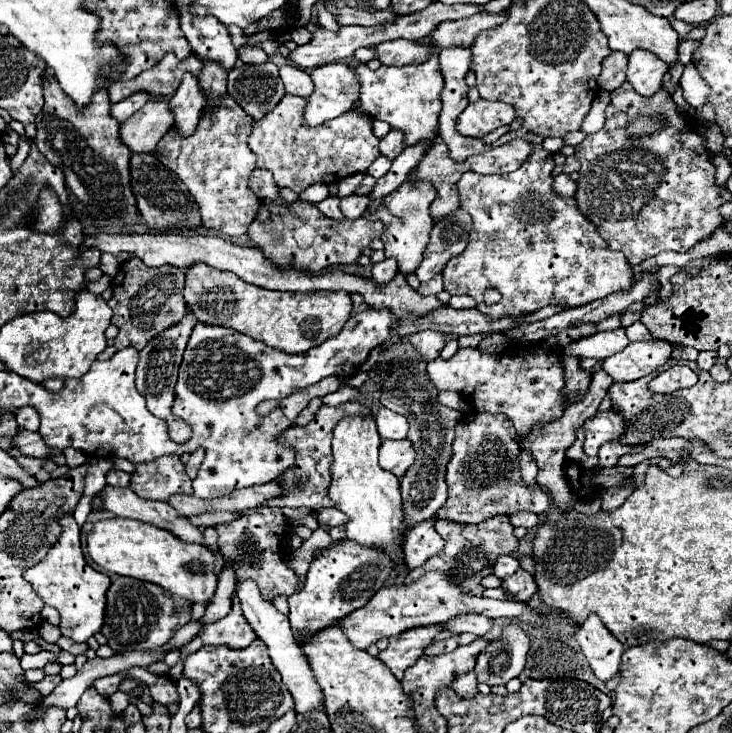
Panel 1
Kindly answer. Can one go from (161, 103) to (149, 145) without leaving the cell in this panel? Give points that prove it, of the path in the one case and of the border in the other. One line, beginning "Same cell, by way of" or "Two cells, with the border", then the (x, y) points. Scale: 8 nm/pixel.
Same cell, by way of (144, 125)

